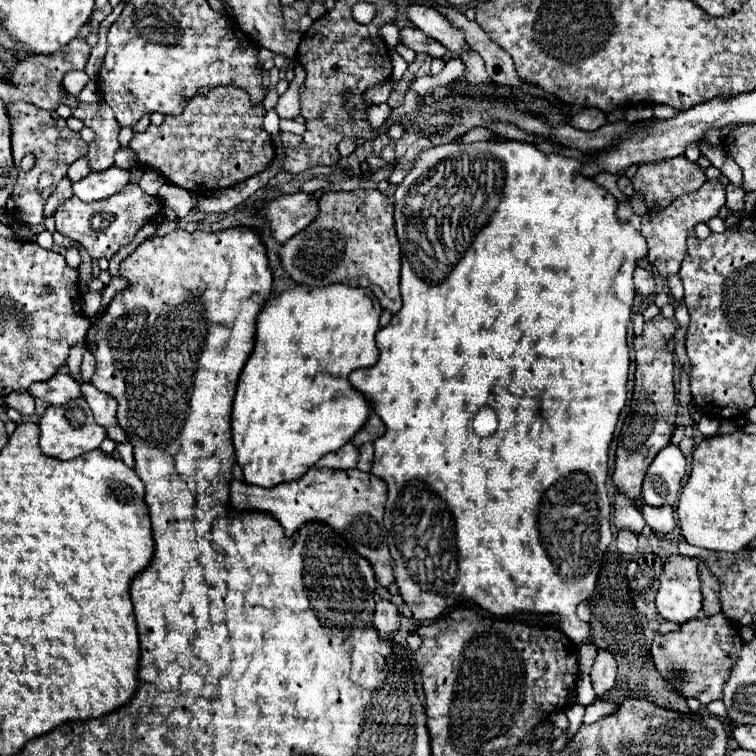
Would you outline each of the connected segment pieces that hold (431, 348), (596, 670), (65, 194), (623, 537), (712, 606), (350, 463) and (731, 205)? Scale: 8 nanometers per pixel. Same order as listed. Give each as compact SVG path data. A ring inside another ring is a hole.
M505 139L505 141L475 141L469 145L441 145L437 147L439 155L429 155L429 149L423 149L415 161L413 167L407 171L405 179L397 185L395 191L395 227L397 227L397 237L401 243L401 295L403 295L403 307L399 313L393 315L391 323L381 327L377 331L377 347L379 347L379 361L373 367L367 369L357 369L349 375L349 381L353 383L353 387L361 393L365 393L367 399L371 399L371 405L375 407L375 413L385 421L385 435L381 439L375 441L375 463L372 464L371 473L381 477L387 487L389 487L389 499L387 499L387 507L385 507L385 527L389 529L389 549L391 549L391 557L395 559L395 581L399 585L401 597L403 601L411 607L413 611L413 619L423 623L429 619L439 617L449 605L455 605L459 599L471 599L477 605L481 605L483 609L487 609L493 615L513 615L515 611L529 611L529 613L555 613L561 617L559 629L575 643L575 645L585 645L591 641L593 633L591 627L583 621L577 619L575 615L575 605L579 605L581 601L589 599L593 589L595 589L595 581L599 575L599 567L601 567L601 559L613 539L611 533L611 503L607 497L607 489L605 489L605 479L607 479L607 449L609 443L613 439L613 431L615 431L615 423L619 419L621 409L625 407L627 401L627 369L629 369L629 351L627 351L627 325L631 321L633 315L633 297L635 297L635 285L633 285L633 273L637 269L637 261L647 257L647 241L645 237L633 227L631 221L621 221L617 217L617 199L605 191L603 187L599 187L593 179L579 175L581 163L573 157L565 157L559 153L545 153L541 151L537 145L533 143L523 143L523 141L515 141L515 139ZM481 407L493 407L497 415L501 415L501 427L489 435L489 437L479 437L473 431L473 417L477 415L477 411Z
M599 649L593 669L591 669L591 681L593 681L593 689L597 697L603 697L605 693L613 689L615 673L617 673L617 663L613 655L607 649Z
M63 177L63 179L57 183L57 187L53 189L53 193L51 193L51 197L47 199L47 203L45 203L45 215L53 215L53 213L57 211L57 207L59 207L63 201L67 201L71 195L73 195L71 181L69 181L69 177Z
M617 531L615 543L617 543L617 547L619 547L621 553L633 555L637 551L637 537L631 531Z
M699 563L701 567L701 581L703 581L703 613L707 617L711 615L719 615L721 613L721 603L719 603L719 587L717 587L717 579L713 579L711 571L705 569L705 563Z
M349 441L345 443L339 451L331 451L327 453L317 467L329 467L329 469L353 469L357 467L357 461L359 461L359 451L357 447Z
M727 185L725 206L730 211L740 211L745 209L745 191L737 185Z

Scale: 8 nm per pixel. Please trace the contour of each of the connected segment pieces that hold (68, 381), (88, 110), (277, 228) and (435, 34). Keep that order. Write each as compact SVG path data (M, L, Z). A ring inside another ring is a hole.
M57 373L57 375L53 375L53 379L33 383L33 387L29 387L29 393L33 397L43 399L49 405L63 405L69 399L79 397L81 389L79 389L79 383L71 375Z
M79 101L77 107L73 107L73 117L81 119L87 127L95 131L95 141L89 143L87 157L91 159L93 171L103 171L109 165L113 165L113 155L119 149L119 131L121 125L117 123L111 107L105 101L97 103L83 103Z
M303 191L281 195L275 201L267 203L263 215L271 223L273 237L279 243L285 243L319 217L319 201L313 199L311 193Z
M407 5L407 17L409 21L421 29L427 37L437 39L443 43L451 53L463 53L469 49L465 37L461 31L457 31L441 13L437 13L433 7L425 5Z

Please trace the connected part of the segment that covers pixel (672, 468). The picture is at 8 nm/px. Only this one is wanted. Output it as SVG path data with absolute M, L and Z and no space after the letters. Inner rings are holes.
M667 445L653 459L643 481L643 501L651 507L677 505L681 481L687 473L687 459L677 445Z

